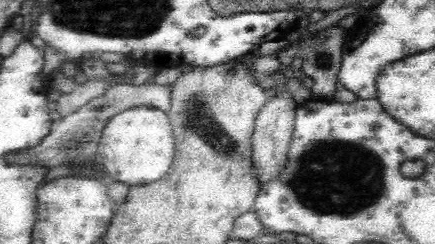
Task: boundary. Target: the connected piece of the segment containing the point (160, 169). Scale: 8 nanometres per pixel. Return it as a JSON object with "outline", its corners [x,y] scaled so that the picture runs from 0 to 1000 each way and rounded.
{"outline":[[[315,434],[262,471],[232,533],[223,643],[262,742],[297,762],[326,758],[368,734],[391,693],[402,635],[398,520],[386,471],[347,434]]]}

